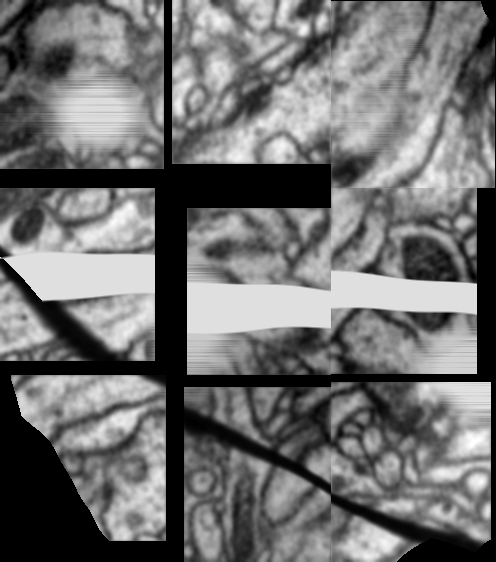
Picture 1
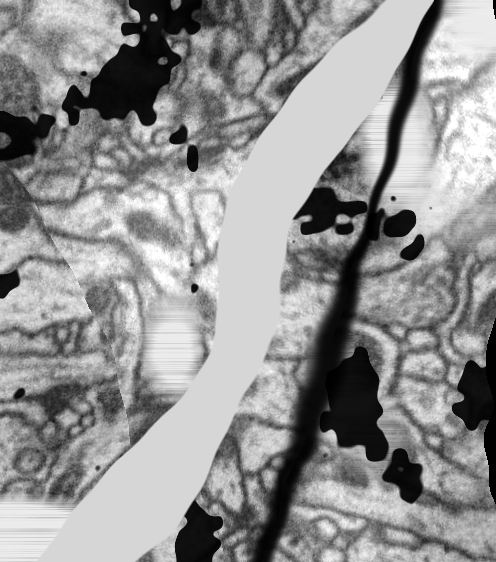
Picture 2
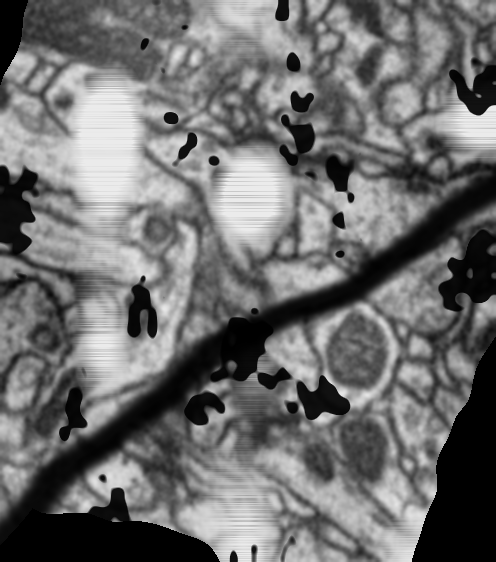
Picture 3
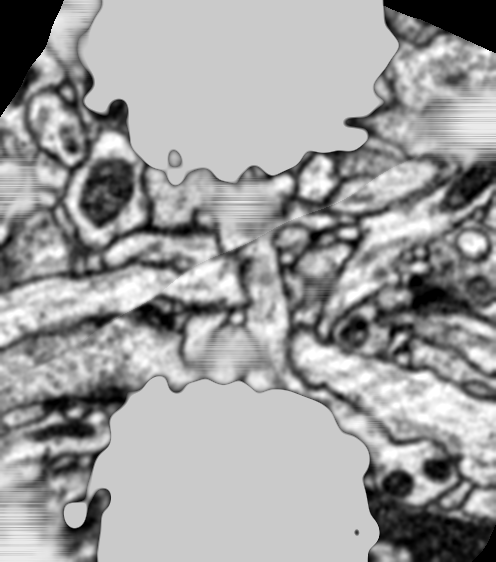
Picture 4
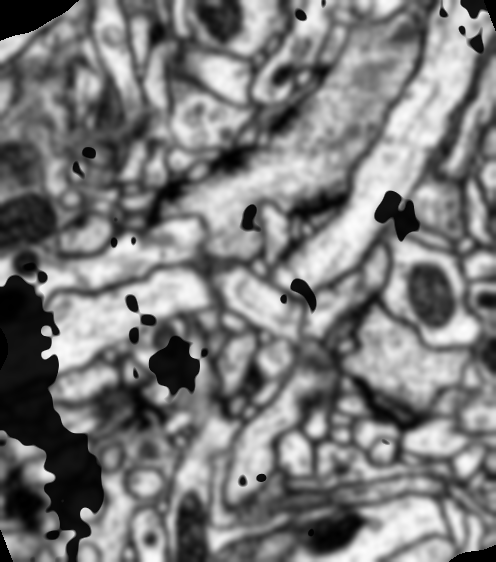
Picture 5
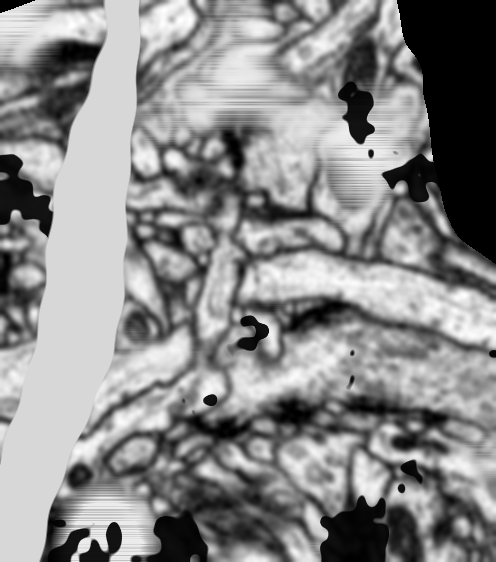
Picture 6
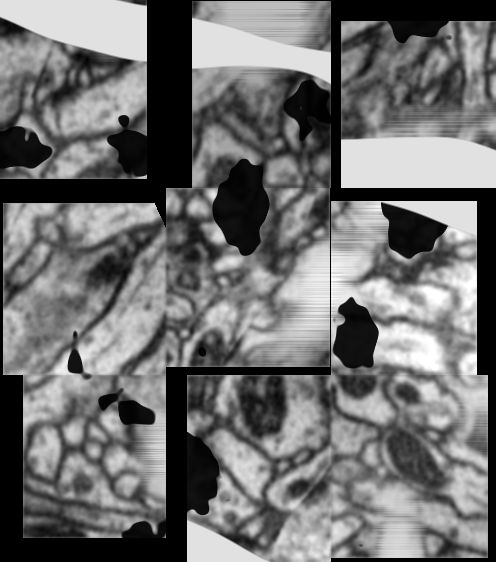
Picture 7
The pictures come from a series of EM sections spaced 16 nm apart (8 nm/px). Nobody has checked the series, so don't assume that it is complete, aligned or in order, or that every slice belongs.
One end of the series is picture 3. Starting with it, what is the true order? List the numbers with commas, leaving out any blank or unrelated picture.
3, 2, 1, 4, 6, 5, 7

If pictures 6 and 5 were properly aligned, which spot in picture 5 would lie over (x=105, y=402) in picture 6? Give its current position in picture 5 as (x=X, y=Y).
(x=93, y=303)

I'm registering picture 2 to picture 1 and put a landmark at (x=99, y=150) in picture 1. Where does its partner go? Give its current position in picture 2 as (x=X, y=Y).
(x=72, y=141)

